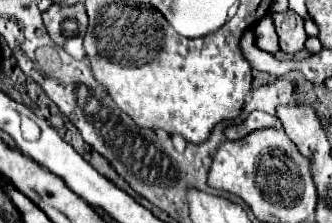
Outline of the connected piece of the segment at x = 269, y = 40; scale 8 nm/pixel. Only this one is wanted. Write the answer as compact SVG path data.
M271 16L261 18L259 24L255 26L255 46L271 54L279 52L279 40L277 40L277 32L273 28Z

